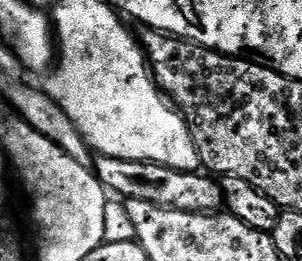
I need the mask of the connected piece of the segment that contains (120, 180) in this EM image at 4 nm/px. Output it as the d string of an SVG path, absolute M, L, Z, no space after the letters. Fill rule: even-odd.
M96 155L94 174L109 192L124 195L128 199L150 201L159 207L169 207L190 213L216 213L225 206L224 189L219 178L200 171L179 171L166 165L146 161L126 161L105 155Z

